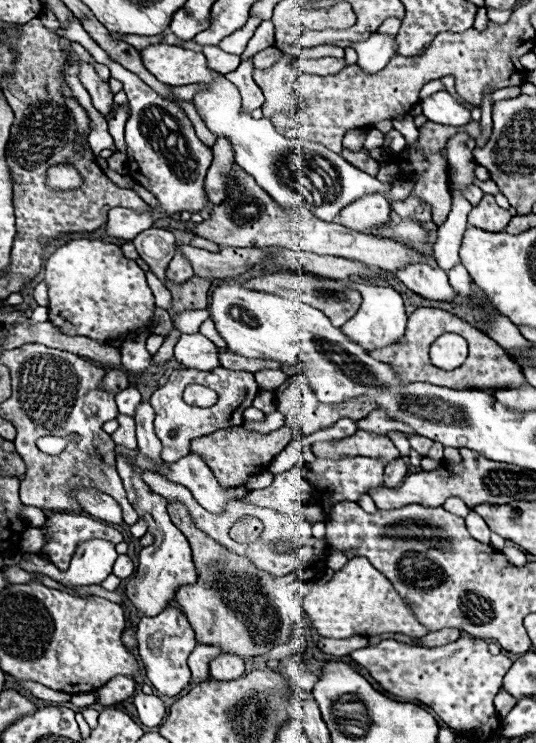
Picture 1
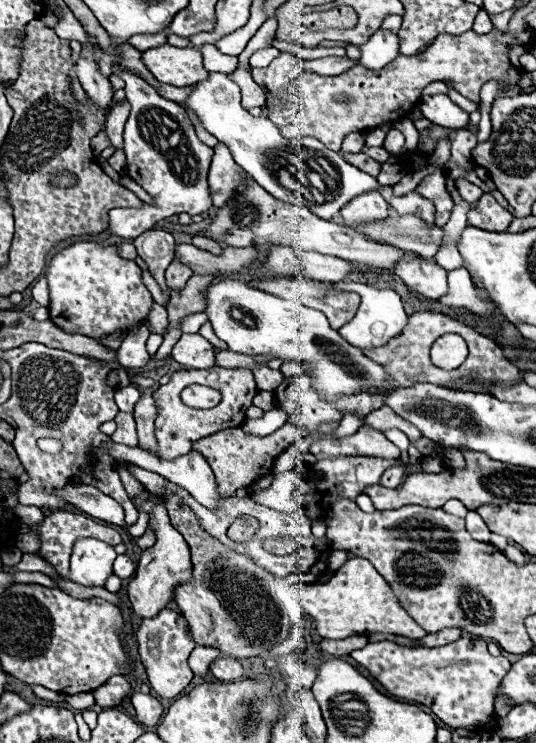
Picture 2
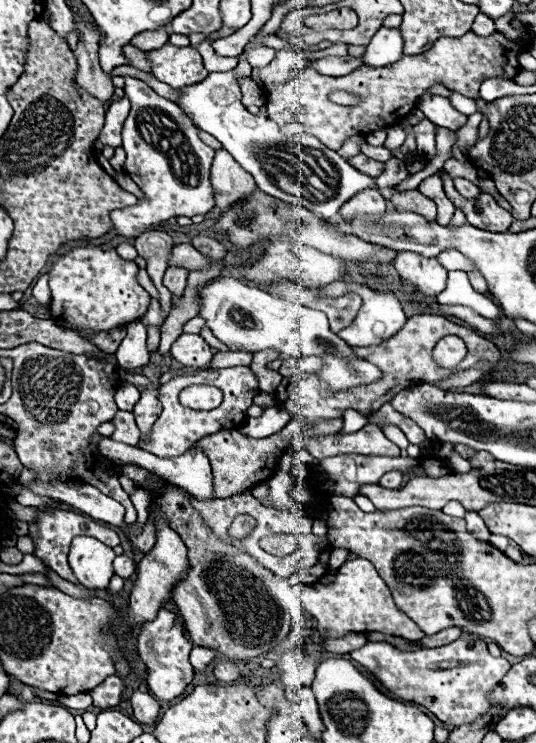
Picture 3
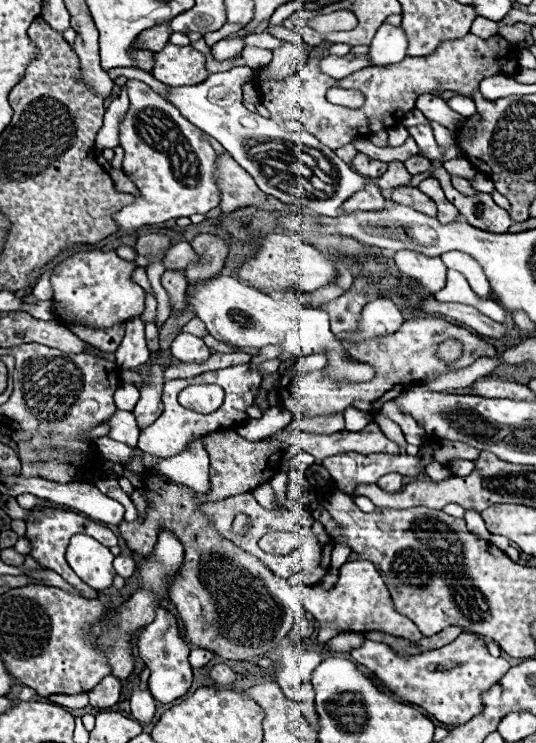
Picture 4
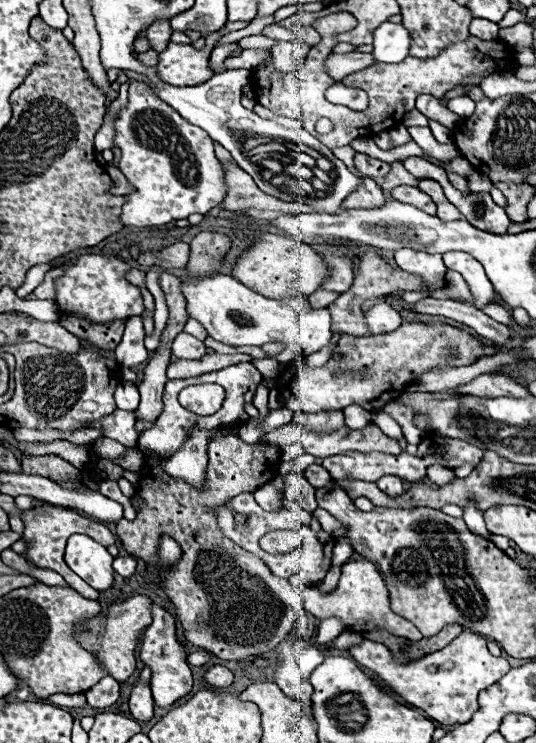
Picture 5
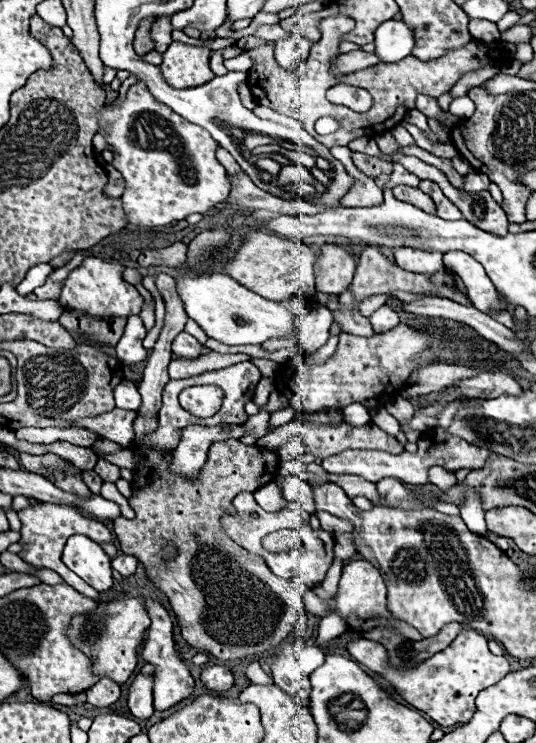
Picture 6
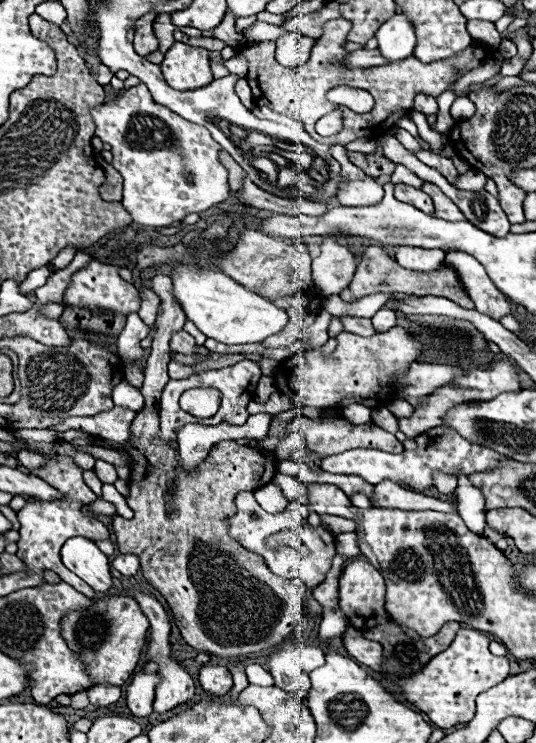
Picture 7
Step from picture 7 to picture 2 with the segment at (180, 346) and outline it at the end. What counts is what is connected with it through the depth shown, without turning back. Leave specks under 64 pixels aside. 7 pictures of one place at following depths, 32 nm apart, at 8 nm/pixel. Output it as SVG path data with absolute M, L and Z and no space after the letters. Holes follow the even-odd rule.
M182 334L171 353L172 358L186 368L208 370L214 366L216 350L214 346L202 338L200 334Z

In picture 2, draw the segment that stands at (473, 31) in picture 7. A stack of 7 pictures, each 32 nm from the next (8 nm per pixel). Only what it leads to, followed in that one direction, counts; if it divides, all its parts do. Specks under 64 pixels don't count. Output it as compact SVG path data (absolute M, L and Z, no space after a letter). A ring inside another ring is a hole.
M480 10L480 12L478 12L478 16L476 16L476 20L474 20L472 30L474 30L474 32L478 32L478 34L488 34L492 28L494 28L494 24L492 24L490 16L488 16L484 10Z

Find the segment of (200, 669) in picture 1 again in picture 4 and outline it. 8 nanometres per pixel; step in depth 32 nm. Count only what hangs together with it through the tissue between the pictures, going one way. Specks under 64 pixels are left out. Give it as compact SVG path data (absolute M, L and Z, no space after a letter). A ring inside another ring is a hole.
M196 648L196 650L192 650L190 652L190 664L192 666L196 666L196 668L202 668L202 666L206 666L210 660L212 660L212 652L210 650L204 650L204 648Z

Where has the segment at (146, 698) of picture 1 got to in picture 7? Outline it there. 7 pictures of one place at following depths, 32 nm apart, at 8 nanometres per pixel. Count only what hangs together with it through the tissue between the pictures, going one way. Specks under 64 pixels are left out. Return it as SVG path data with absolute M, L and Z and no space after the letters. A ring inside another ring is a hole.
M140 670L138 674L134 674L126 690L126 702L134 716L146 718L152 714L152 702L154 702L154 692L158 682L160 682L160 674L156 672Z

